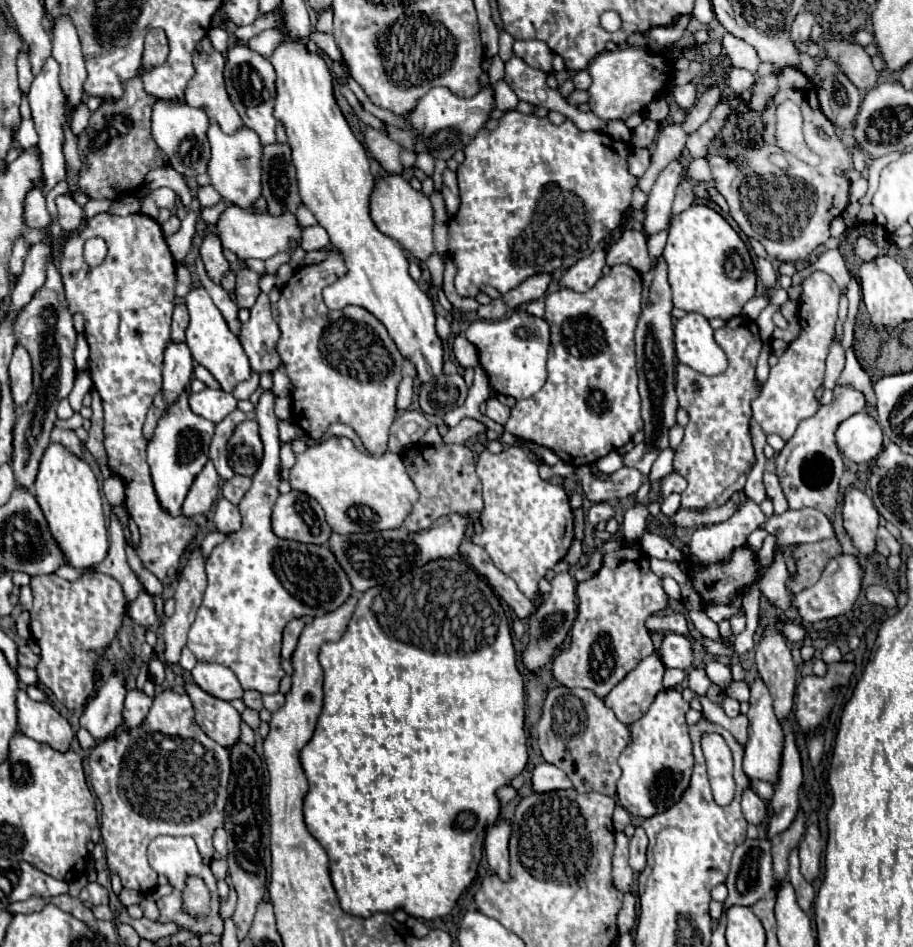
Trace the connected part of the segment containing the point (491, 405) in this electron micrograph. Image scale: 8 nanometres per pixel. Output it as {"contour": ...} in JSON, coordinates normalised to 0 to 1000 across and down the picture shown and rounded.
{"contour":[[[535,421],[532,426],[532,438],[548,447],[548,449],[554,449],[554,445],[559,442],[559,430],[556,428],[550,428],[545,421]]]}

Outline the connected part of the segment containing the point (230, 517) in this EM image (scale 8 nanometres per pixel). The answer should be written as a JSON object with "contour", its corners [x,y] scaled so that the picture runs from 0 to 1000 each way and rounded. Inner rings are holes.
{"contour":[[[241,525],[234,537],[234,554],[241,563],[256,563],[263,559],[263,540],[250,527]]]}

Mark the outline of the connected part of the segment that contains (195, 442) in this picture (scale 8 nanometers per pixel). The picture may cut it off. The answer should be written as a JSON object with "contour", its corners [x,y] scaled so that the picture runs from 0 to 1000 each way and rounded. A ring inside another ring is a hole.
{"contour":[[[199,413],[199,417],[195,417],[191,426],[182,428],[177,440],[173,442],[169,459],[162,466],[162,491],[166,497],[173,529],[188,544],[199,542],[199,531],[206,523],[206,516],[215,502],[221,497],[223,489],[228,487],[228,470],[232,459],[234,447],[210,436],[206,428],[206,413]]]}

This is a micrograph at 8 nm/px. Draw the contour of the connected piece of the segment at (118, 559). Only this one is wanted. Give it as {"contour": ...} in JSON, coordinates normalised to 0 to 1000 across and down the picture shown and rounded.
{"contour":[[[120,546],[120,582],[116,590],[110,597],[105,597],[101,603],[110,603],[114,607],[125,609],[136,620],[136,628],[140,637],[153,626],[153,614],[142,601],[136,586],[136,561],[127,546]]]}

